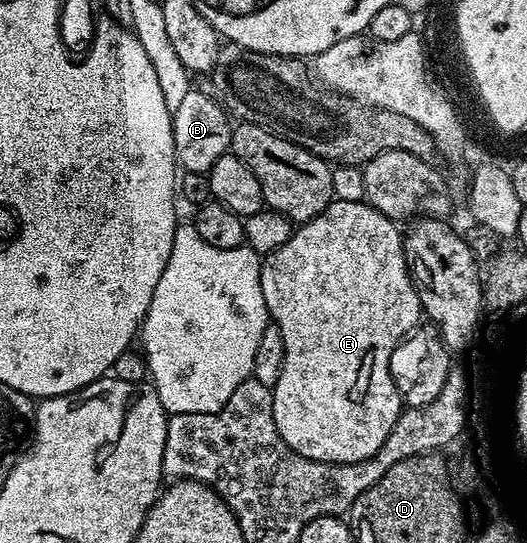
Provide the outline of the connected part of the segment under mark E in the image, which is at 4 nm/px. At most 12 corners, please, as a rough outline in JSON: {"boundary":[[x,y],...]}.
{"boundary":[[332,200],[261,262],[277,434],[354,465],[423,321],[398,222]]}

